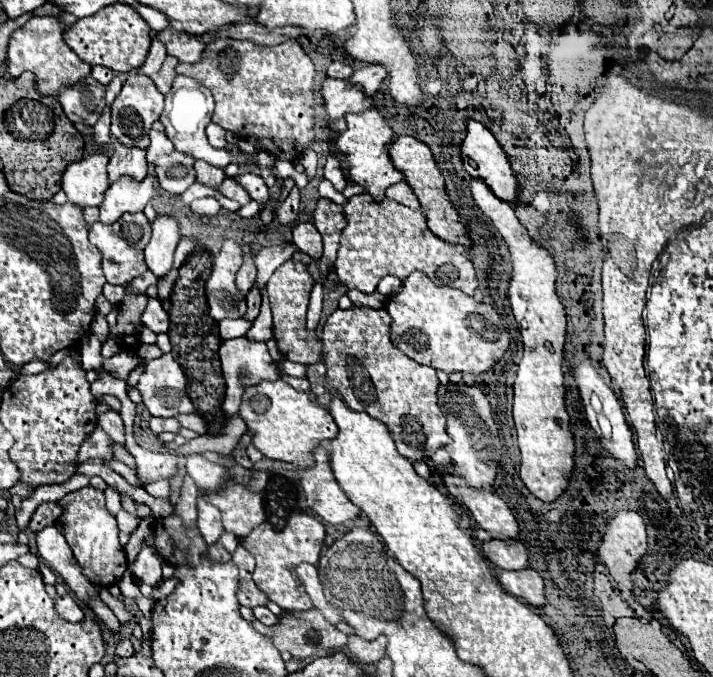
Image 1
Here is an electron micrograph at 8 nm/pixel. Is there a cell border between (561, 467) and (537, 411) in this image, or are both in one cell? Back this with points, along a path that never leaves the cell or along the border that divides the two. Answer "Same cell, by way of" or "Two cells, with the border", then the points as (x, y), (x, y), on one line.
Same cell, by way of (548, 450)

